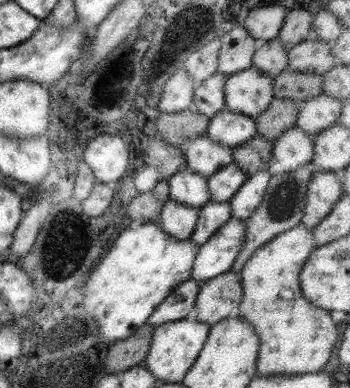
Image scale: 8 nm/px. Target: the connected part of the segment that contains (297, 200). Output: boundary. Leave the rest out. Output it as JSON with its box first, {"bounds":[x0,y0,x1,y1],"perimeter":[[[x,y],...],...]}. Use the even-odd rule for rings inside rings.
{"bounds":[229,162,315,274],"perimeter":[[[308,162],[304,166],[292,170],[292,172],[270,177],[258,208],[252,212],[250,218],[243,222],[245,239],[243,240],[240,252],[238,252],[232,267],[229,269],[230,272],[238,274],[246,260],[253,256],[254,250],[260,249],[278,234],[291,230],[300,223],[306,202],[306,187],[308,187],[314,170],[315,168],[311,162]]]}

